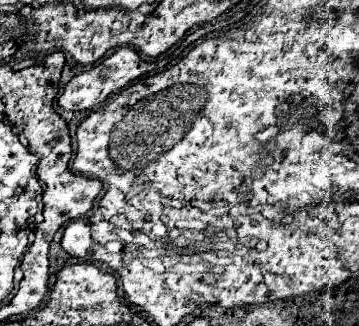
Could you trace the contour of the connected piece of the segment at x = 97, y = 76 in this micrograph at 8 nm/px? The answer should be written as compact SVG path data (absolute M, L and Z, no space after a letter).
M118 48L114 54L110 54L108 58L104 58L102 62L98 62L98 66L92 66L90 70L74 76L66 86L62 96L58 98L58 104L64 110L88 110L98 106L100 102L104 102L108 98L108 94L126 88L132 80L136 80L142 74L154 72L158 70L158 62L146 62L138 56L136 50L132 48Z

